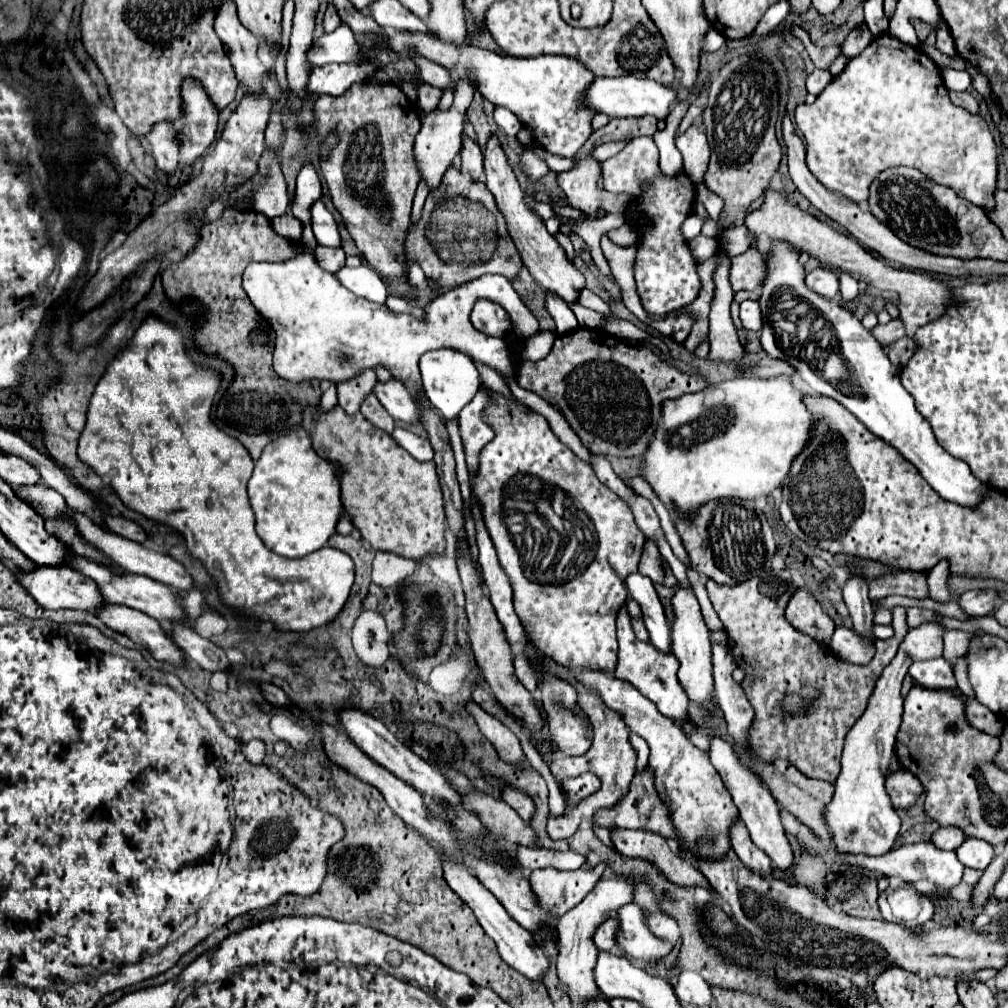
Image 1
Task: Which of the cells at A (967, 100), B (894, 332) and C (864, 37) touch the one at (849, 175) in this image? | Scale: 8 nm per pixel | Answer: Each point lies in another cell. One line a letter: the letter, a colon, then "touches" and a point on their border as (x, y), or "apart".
A: touches (960, 106)
B: apart
C: touches (862, 50)

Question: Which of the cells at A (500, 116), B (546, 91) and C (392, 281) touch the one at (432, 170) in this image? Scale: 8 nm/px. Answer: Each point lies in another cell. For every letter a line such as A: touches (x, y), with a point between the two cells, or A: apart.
A: apart
B: touches (472, 77)
C: touches (413, 151)

